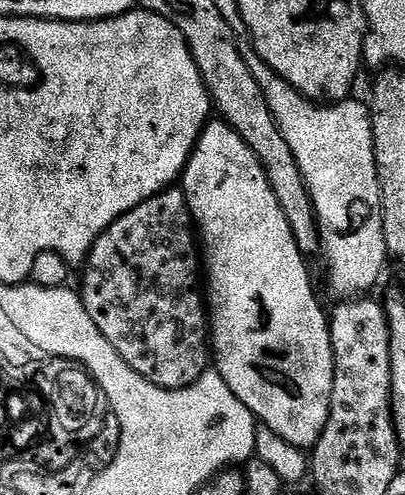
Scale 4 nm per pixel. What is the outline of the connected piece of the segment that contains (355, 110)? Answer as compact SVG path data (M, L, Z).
M252 45L241 46L241 55L255 76L255 84L263 92L271 108L271 116L283 132L283 140L295 152L295 160L303 172L313 208L317 213L317 229L321 231L320 253L329 265L329 282L341 296L365 296L381 278L387 255L383 240L381 197L375 168L373 129L369 108L364 101L318 104L304 98L287 80L277 75L255 53Z

